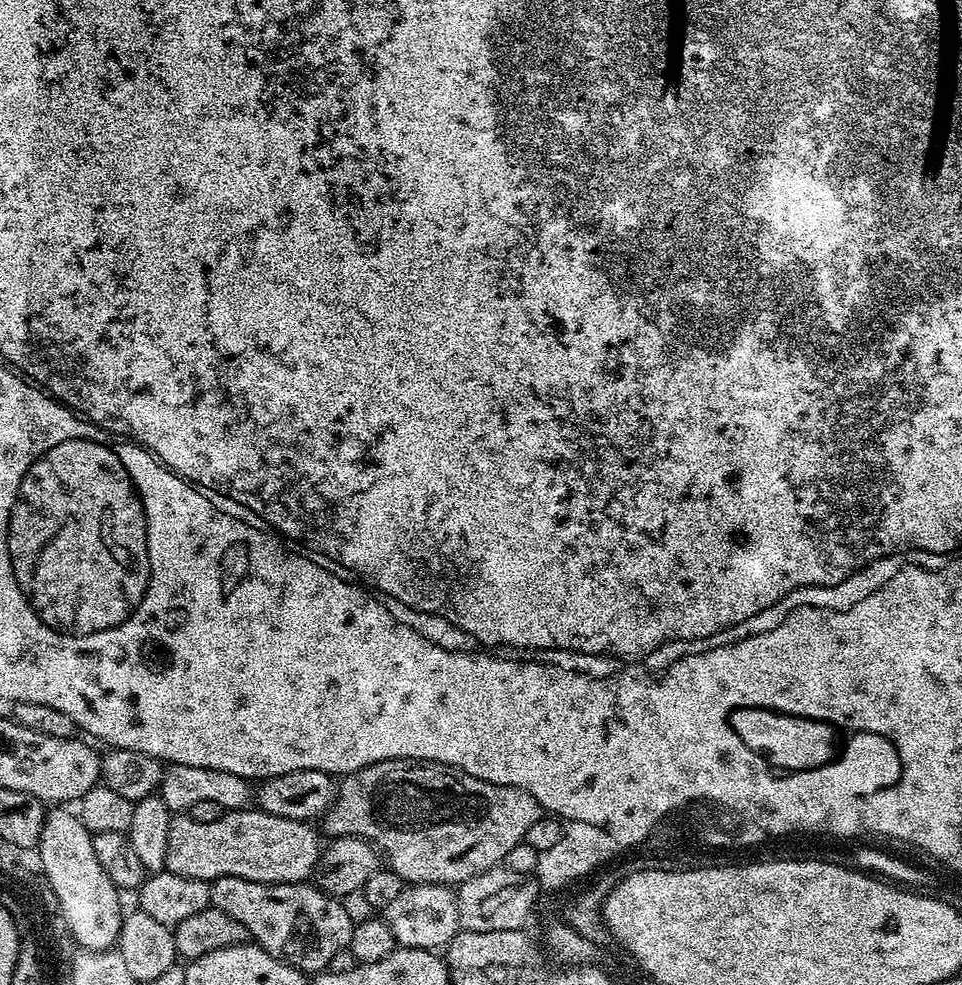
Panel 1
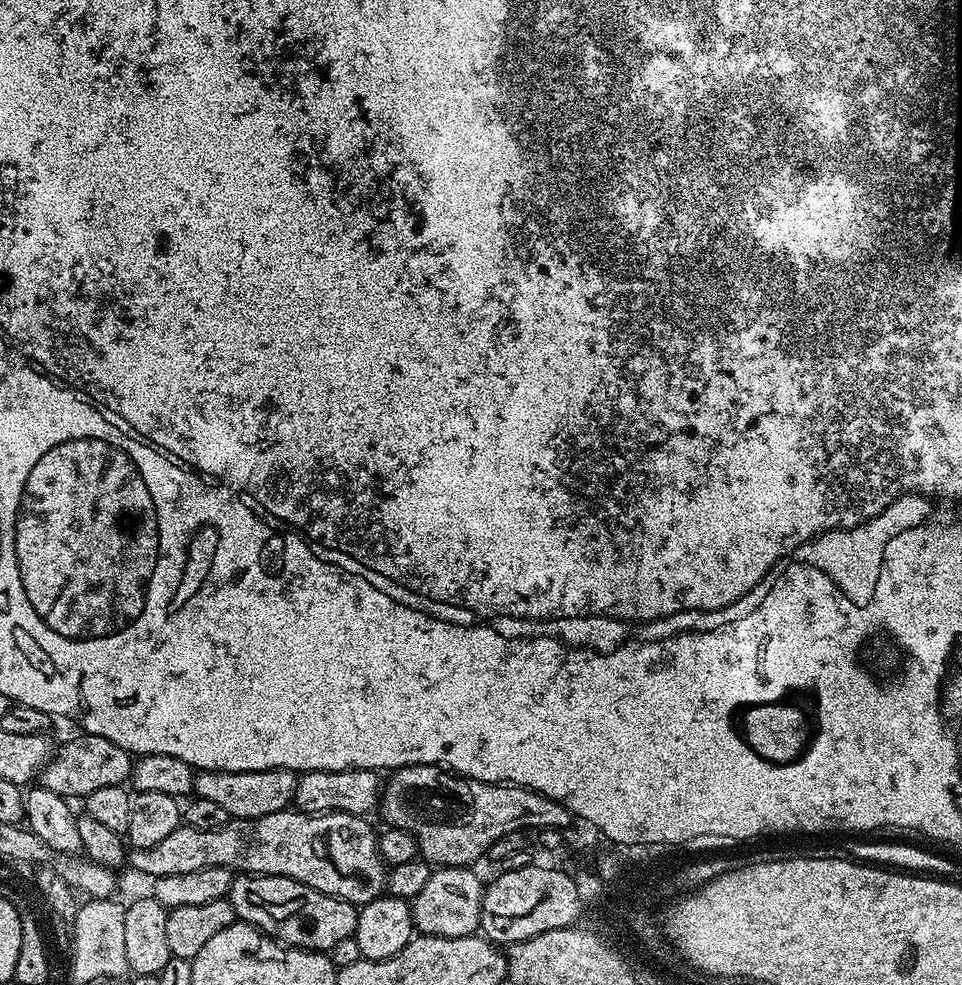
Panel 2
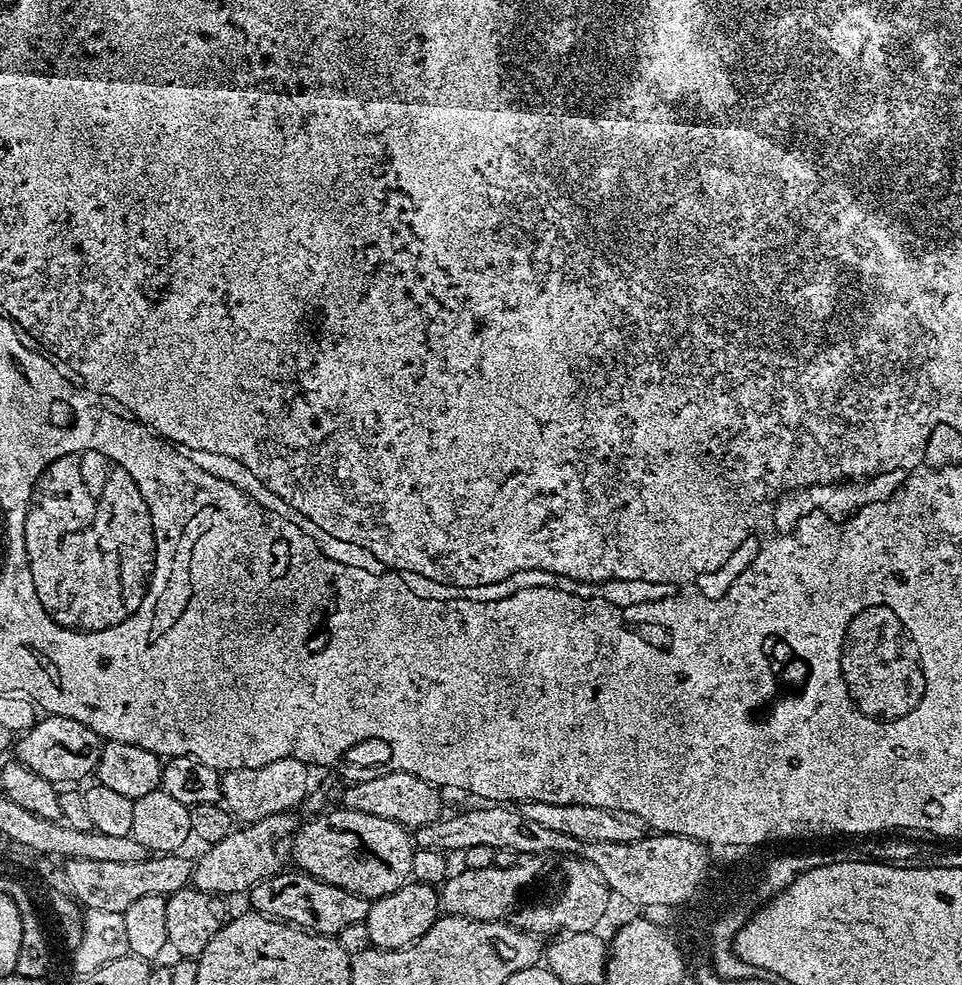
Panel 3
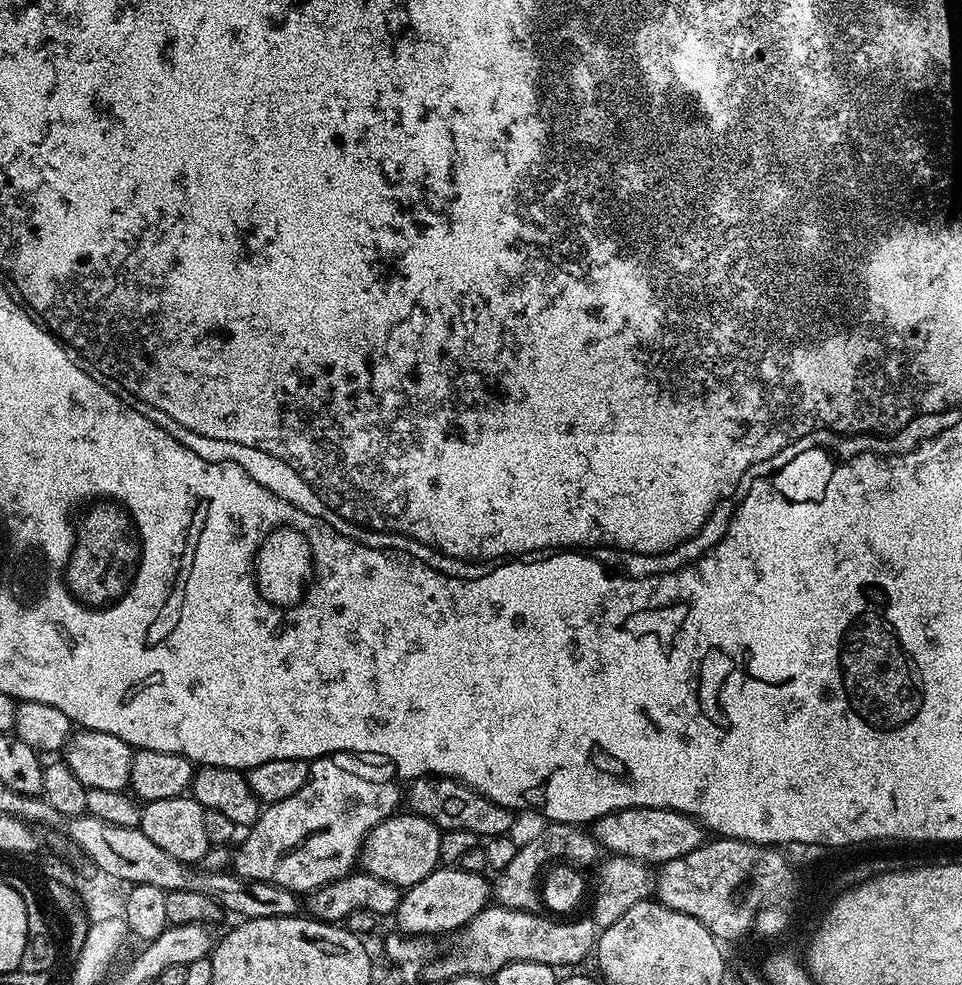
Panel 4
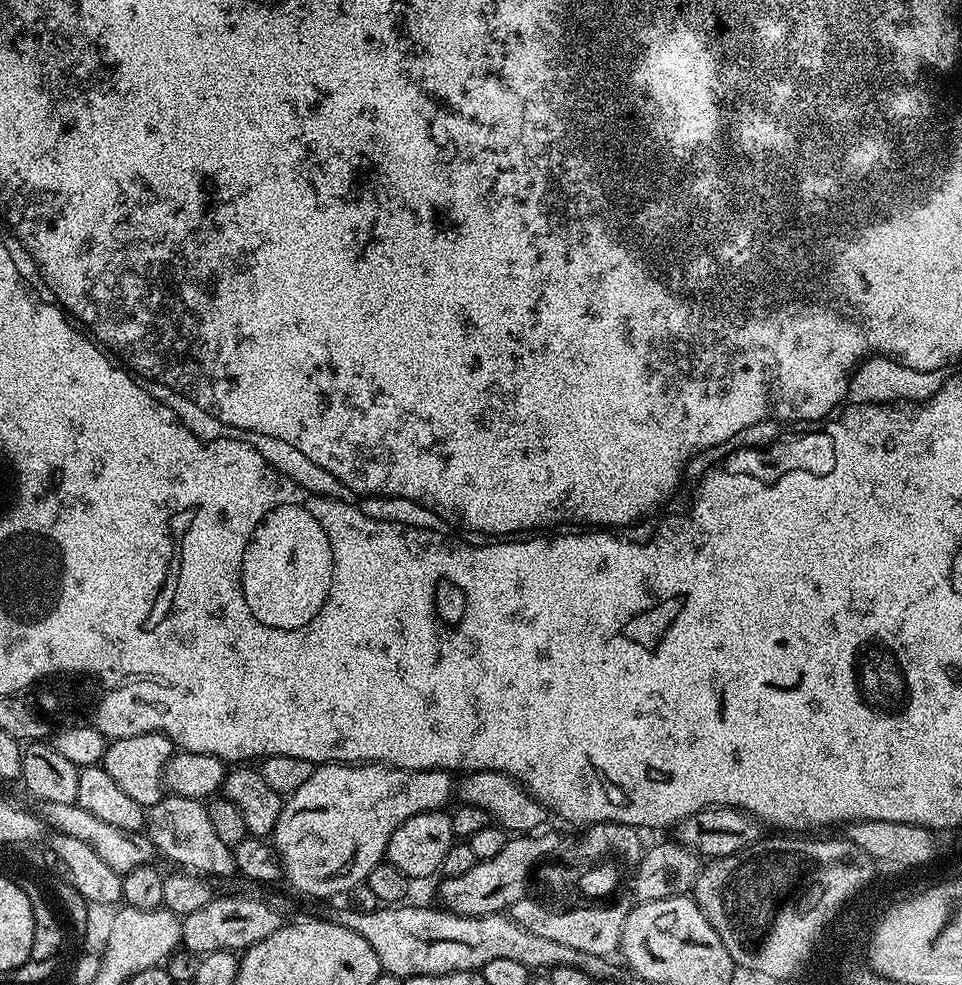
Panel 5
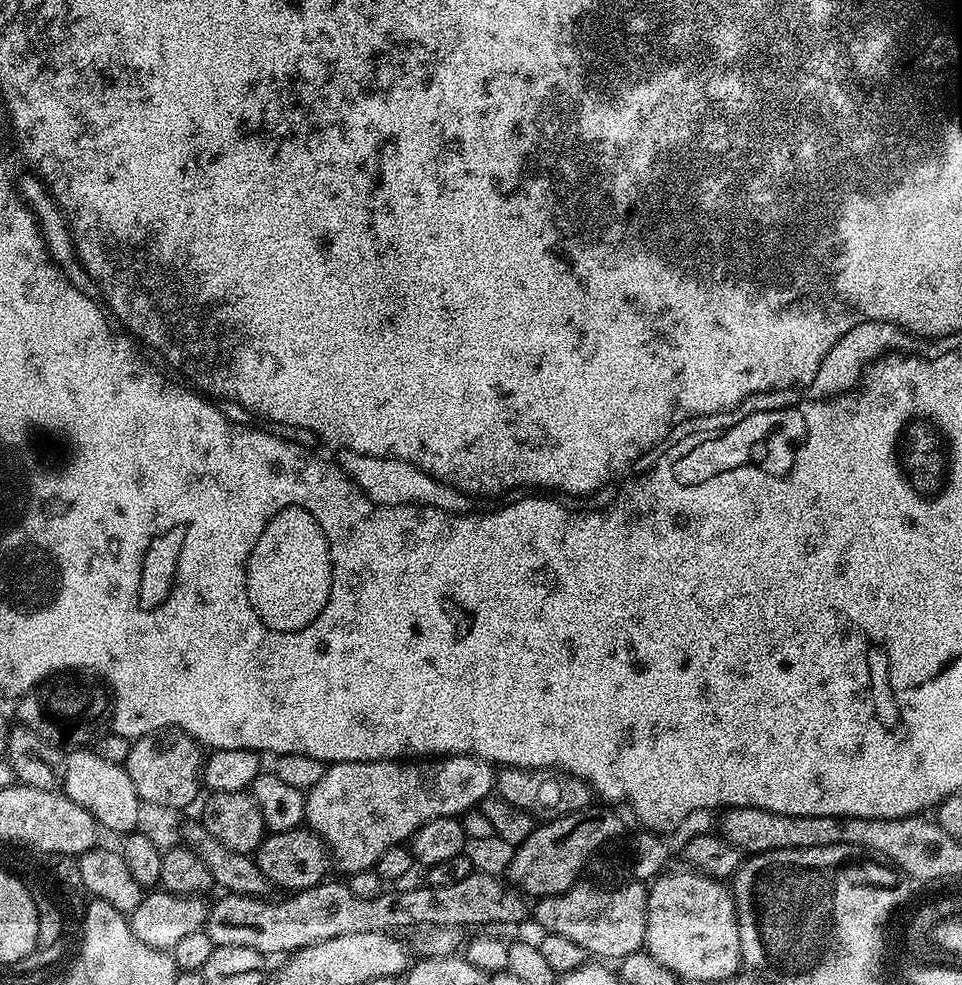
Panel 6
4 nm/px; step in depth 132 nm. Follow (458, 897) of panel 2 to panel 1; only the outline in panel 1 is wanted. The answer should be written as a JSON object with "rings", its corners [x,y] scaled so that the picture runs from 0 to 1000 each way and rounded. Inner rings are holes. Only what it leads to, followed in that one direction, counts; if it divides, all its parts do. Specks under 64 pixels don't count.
{"rings":[[[425,897],[397,924],[397,933],[405,940],[413,959],[418,962],[465,963],[479,945],[473,905],[464,897]]]}

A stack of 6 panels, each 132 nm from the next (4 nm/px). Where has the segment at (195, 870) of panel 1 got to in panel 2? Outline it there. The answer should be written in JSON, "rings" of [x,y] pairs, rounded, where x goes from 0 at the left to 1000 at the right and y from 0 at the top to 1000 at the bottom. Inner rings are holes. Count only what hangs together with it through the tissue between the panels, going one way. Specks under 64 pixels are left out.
{"rings":[[[296,822],[277,826],[267,832],[238,831],[235,839],[227,843],[202,843],[188,839],[181,847],[168,851],[164,859],[143,861],[134,864],[132,876],[138,877],[154,891],[172,889],[173,887],[198,887],[198,883],[210,883],[214,879],[231,879],[240,881],[245,887],[264,889],[296,889],[306,891],[335,908],[350,910],[368,919],[384,918],[401,906],[401,878],[395,868],[395,854],[392,842],[383,838],[377,828],[365,828],[359,824],[314,824]]]}

